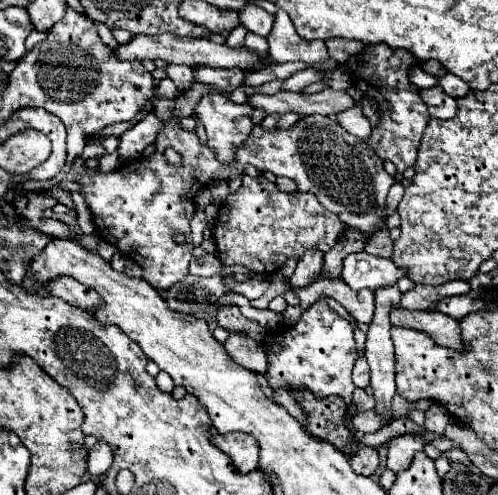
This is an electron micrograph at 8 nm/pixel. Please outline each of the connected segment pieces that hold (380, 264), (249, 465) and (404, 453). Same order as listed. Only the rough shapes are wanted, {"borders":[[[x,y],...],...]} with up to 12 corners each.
{"borders":[[[366,252],[344,258],[352,290],[396,284],[406,272],[390,258]],[[242,432],[210,442],[230,456],[240,474],[256,468],[258,444]],[[420,434],[390,440],[388,468],[397,473],[424,450]]]}

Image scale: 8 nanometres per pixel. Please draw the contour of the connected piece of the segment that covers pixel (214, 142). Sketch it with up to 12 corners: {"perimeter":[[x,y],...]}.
{"perimeter":[[220,92],[202,96],[194,114],[222,164],[250,136],[250,104]]}

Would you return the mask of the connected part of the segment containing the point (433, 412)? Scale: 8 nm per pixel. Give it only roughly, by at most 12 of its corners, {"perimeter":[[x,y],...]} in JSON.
{"perimeter":[[432,404],[426,412],[424,428],[444,434],[450,422],[448,412],[440,404]]}

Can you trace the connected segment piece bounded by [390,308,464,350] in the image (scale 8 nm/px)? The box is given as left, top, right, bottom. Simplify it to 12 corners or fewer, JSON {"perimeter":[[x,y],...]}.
{"perimeter":[[394,308],[392,326],[428,332],[446,348],[464,348],[458,320],[428,310]]}

